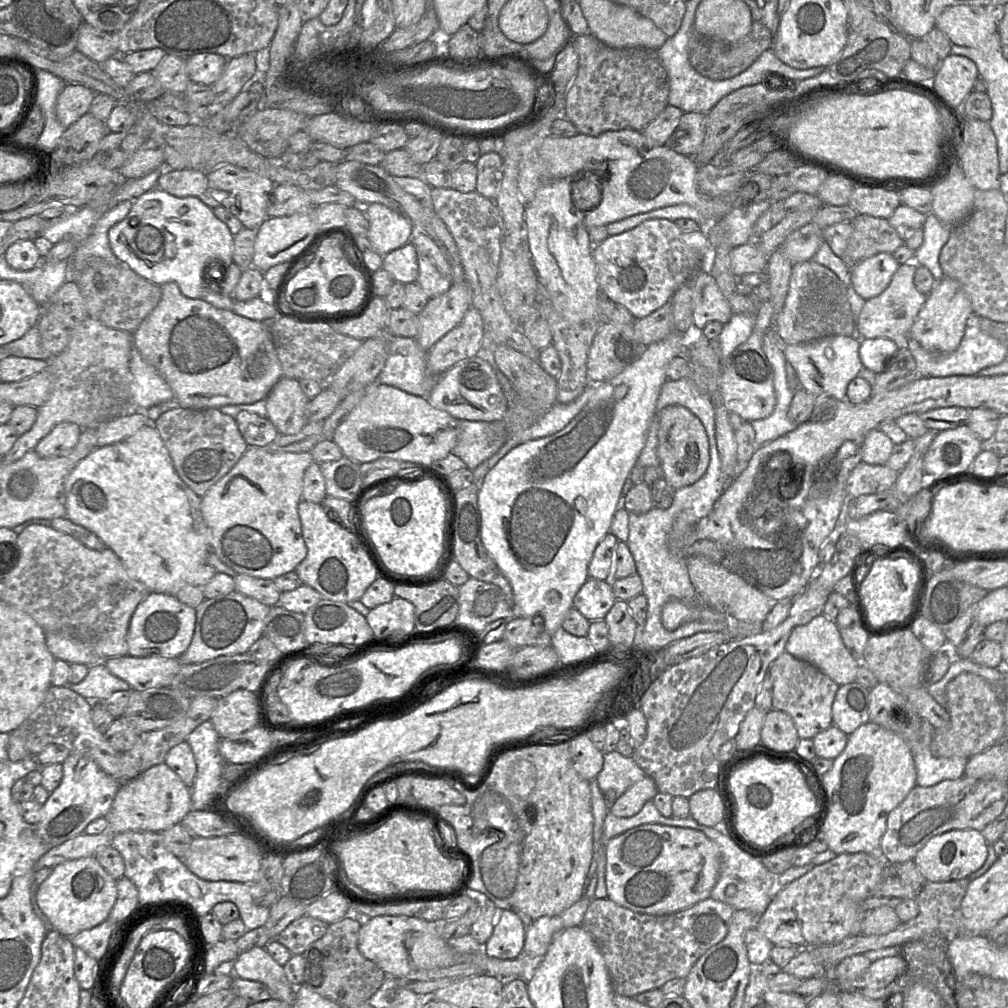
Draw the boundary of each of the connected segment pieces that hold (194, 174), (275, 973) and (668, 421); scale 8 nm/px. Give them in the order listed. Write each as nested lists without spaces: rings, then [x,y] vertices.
[[[165,167],[158,179],[157,188],[179,198],[196,197],[211,209],[221,205],[212,196],[205,173],[193,169],[171,170]]]
[[[254,947],[241,952],[234,964],[233,973],[238,978],[265,984],[273,993],[272,999],[294,1006],[296,987],[288,982],[283,966],[269,955],[265,947]]]
[[[681,405],[665,407],[659,417],[657,455],[663,478],[675,490],[698,481],[709,465],[709,440],[700,419]]]

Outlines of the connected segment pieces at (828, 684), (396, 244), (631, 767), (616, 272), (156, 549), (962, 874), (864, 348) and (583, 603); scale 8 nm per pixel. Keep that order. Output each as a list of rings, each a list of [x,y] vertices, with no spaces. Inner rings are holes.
[[[784,651],[769,666],[773,684],[772,709],[788,713],[796,726],[799,738],[813,737],[833,725],[832,703],[839,685],[816,666]]]
[[[371,203],[365,215],[369,221],[367,237],[382,256],[410,242],[413,224],[399,212],[381,203]]]
[[[617,750],[604,754],[603,768],[596,777],[605,795],[609,789],[624,794],[633,784],[646,777],[644,770],[631,756],[623,756]]]
[[[651,219],[619,235],[609,236],[594,245],[592,256],[602,297],[624,305],[635,319],[642,319],[670,301],[674,292],[690,281],[710,259],[710,240],[705,231],[683,232],[673,221]]]
[[[152,423],[145,425],[124,440],[95,448],[71,471],[64,484],[64,493],[66,517],[74,524],[80,525],[97,535],[119,557],[128,575],[143,583],[151,592],[167,593],[175,596],[187,579],[202,564],[207,564],[206,557],[210,551],[209,532],[201,514],[201,497],[194,493],[177,474],[168,450]]]
[[[958,829],[932,837],[916,854],[917,864],[926,882],[948,882],[965,878],[977,871],[988,856],[988,842],[982,831]]]
[[[860,338],[859,358],[863,367],[876,374],[882,373],[897,352],[898,345],[891,339]]]
[[[588,578],[575,595],[573,607],[589,621],[604,620],[616,601],[610,581]]]

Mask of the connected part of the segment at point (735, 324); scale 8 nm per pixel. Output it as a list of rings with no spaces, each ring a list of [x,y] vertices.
[[[743,313],[732,315],[729,322],[724,324],[718,337],[722,361],[725,361],[739,345],[749,339],[754,326],[755,315]]]

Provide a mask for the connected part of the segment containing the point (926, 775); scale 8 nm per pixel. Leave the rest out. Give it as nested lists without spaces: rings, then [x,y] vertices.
[[[924,738],[912,745],[912,755],[917,771],[917,785],[934,786],[944,780],[957,780],[964,776],[968,763],[964,757],[935,757],[929,746],[924,745]]]

